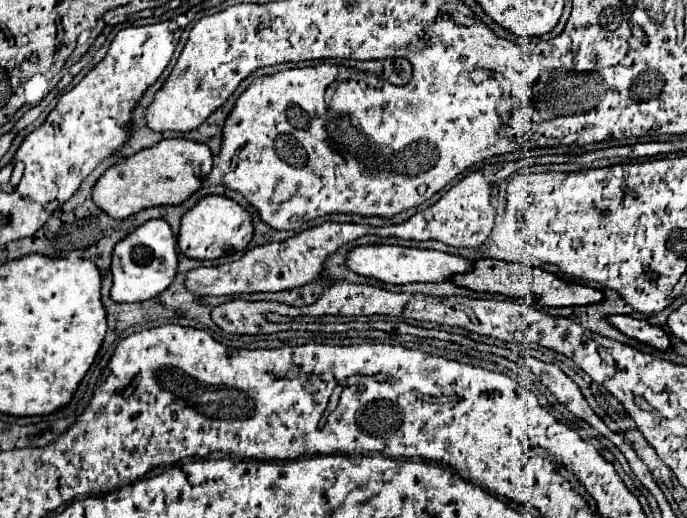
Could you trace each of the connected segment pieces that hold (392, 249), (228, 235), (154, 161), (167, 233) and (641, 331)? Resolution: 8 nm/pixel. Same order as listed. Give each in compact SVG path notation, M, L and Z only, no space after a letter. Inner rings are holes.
M360 245L350 249L346 255L346 267L350 271L390 285L404 285L404 283L418 283L418 281L446 281L452 275L466 273L470 265L472 263L468 259L462 259L458 255L414 249L414 247L400 247L400 245Z
M208 195L182 217L178 249L192 259L218 259L228 251L242 251L252 239L252 231L252 219L246 209L228 197Z
M180 137L162 139L156 145L134 153L132 157L122 157L116 165L106 169L104 175L92 187L92 201L96 207L100 207L112 219L126 219L126 217L130 217L146 207L154 207L154 205L180 205L194 191L198 191L202 187L202 179L206 173L210 173L210 167L212 167L212 153L204 143L194 143L194 141L180 139Z
M150 219L120 239L112 251L112 289L110 299L116 303L146 301L162 293L176 275L176 237L164 219Z
M610 315L606 317L612 327L616 327L626 337L638 339L640 343L646 343L658 351L664 351L670 347L670 339L662 327L646 321L646 319L634 319L630 315Z

